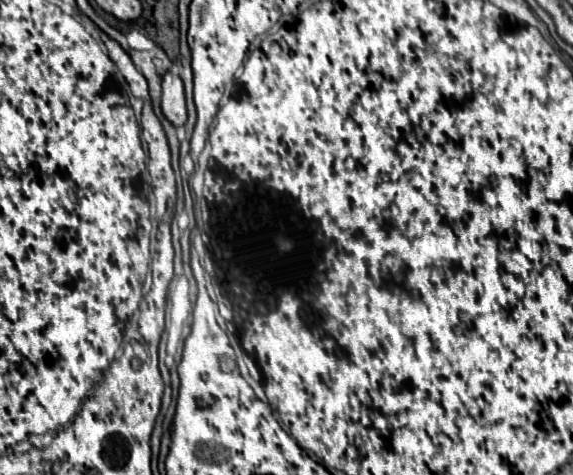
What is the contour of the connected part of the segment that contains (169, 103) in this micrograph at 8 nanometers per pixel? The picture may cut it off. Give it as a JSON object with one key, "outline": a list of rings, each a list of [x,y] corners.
{"outline":[[[167,71],[163,75],[163,99],[161,99],[163,115],[175,125],[185,125],[187,121],[187,107],[185,107],[185,89],[179,75]]]}

